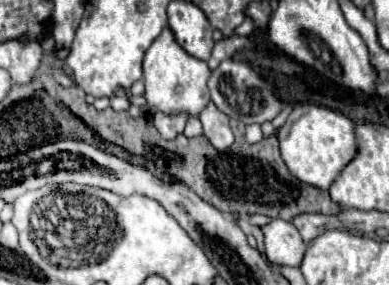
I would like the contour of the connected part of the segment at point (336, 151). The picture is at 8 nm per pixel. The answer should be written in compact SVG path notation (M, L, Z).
M307 105L307 113L293 119L277 129L281 159L285 161L289 173L293 173L299 181L309 185L317 185L319 189L329 189L341 169L355 157L357 145L353 135L353 123L343 115L327 107Z

